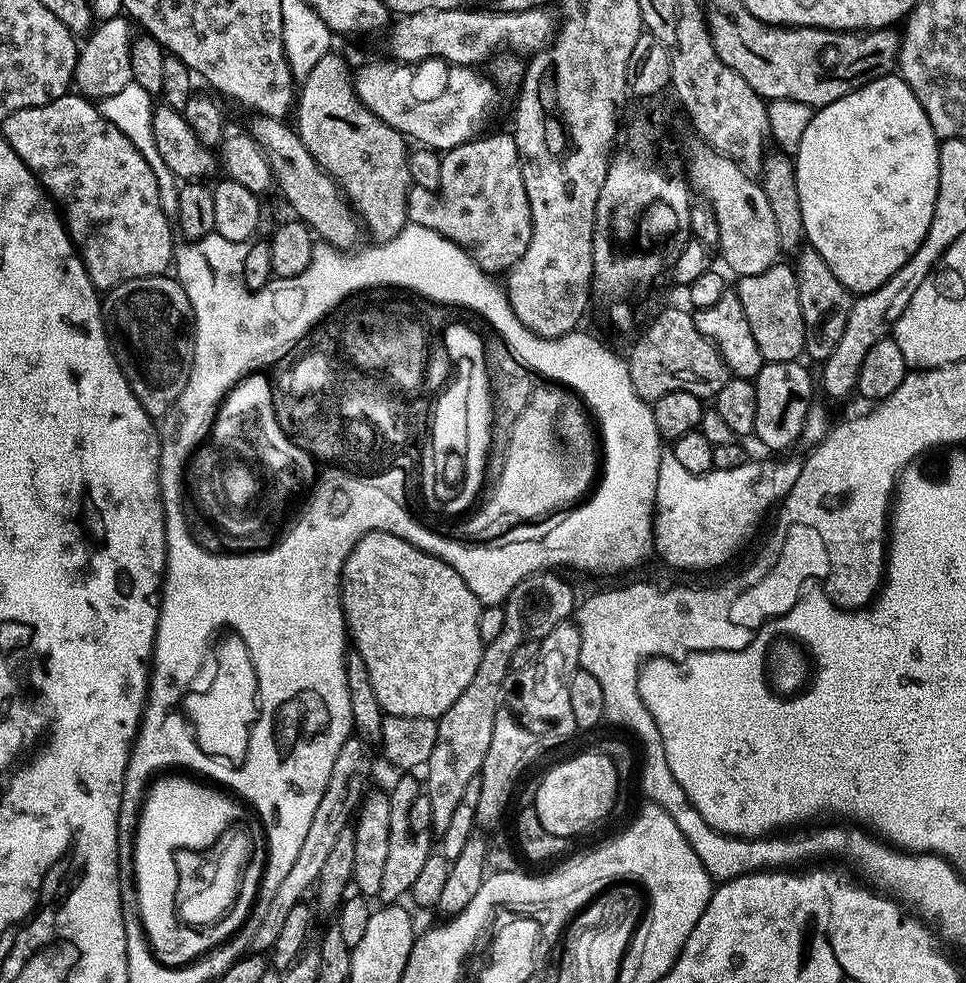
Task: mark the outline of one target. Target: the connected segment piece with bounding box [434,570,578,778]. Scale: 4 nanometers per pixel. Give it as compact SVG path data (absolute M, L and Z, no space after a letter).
M552 570L536 572L533 576L522 578L514 590L510 590L507 600L502 607L504 610L504 621L502 622L502 631L499 632L498 638L487 641L484 644L484 652L478 662L478 670L474 670L474 678L470 678L470 686L454 698L454 702L446 709L444 713L436 720L438 726L438 738L434 741L434 750L436 751L436 774L468 774L469 778L480 775L480 767L486 758L486 750L490 750L490 738L494 738L494 718L500 709L500 702L504 694L504 680L508 673L513 671L512 655L518 646L526 642L538 642L554 626L565 623L568 616L573 615L577 607L578 599L572 593L572 588L563 580L563 575L557 574Z

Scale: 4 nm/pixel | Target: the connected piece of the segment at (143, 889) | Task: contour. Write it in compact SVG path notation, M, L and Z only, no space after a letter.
M184 774L160 779L147 789L136 826L140 922L156 959L165 966L183 966L223 944L248 919L264 874L266 833L259 819L227 791L204 782L196 788L184 788L189 779Z

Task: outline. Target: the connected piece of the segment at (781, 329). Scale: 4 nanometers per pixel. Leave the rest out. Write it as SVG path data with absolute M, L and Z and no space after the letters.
M778 262L770 266L770 270L762 270L762 274L739 277L740 285L734 288L742 302L742 310L746 310L746 322L750 322L754 342L758 342L758 350L762 350L766 362L795 360L804 350L804 323L802 306L798 306L796 270L791 263L784 263Z

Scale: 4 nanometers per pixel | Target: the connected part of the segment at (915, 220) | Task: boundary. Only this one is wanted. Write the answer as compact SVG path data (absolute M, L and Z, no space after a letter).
M898 74L883 76L872 80L866 86L838 98L838 102L830 102L813 115L810 126L806 126L806 134L802 134L802 142L794 153L796 177L798 178L798 198L802 198L802 222L804 235L810 247L826 258L826 266L834 270L834 278L842 282L849 292L859 294L878 290L894 270L901 268L914 250L926 238L926 230L930 230L930 218L934 218L934 202L938 194L938 174L940 173L940 144L934 129L930 126L930 118L926 118L926 110L914 98L910 86Z

